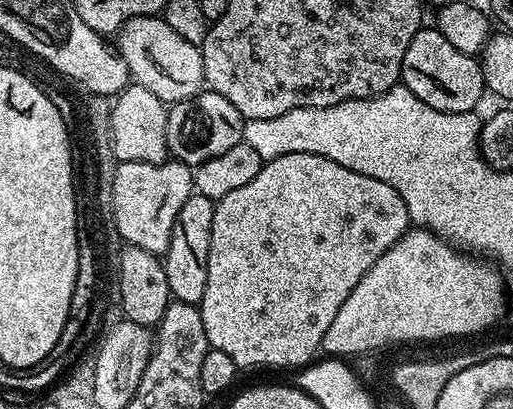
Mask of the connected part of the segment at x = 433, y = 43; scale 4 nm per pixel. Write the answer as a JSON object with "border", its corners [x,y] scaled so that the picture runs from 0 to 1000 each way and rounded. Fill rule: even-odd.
{"border":[[[848,68],[815,73],[801,108],[793,108],[793,127],[786,127],[780,208],[809,225],[825,254],[856,264],[856,274],[928,271],[938,237],[949,230],[936,149],[920,132],[895,127],[895,117],[885,117]]]}

